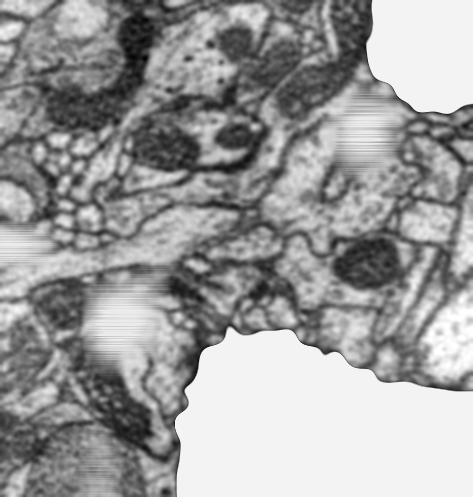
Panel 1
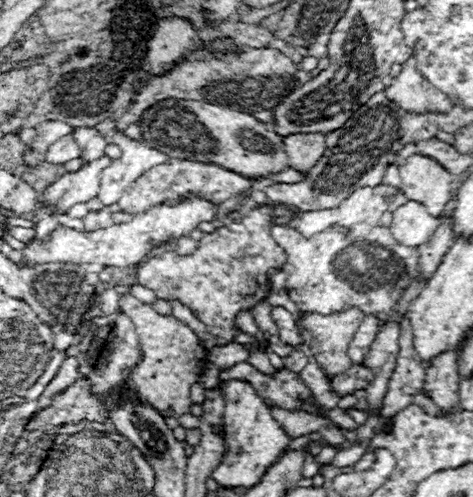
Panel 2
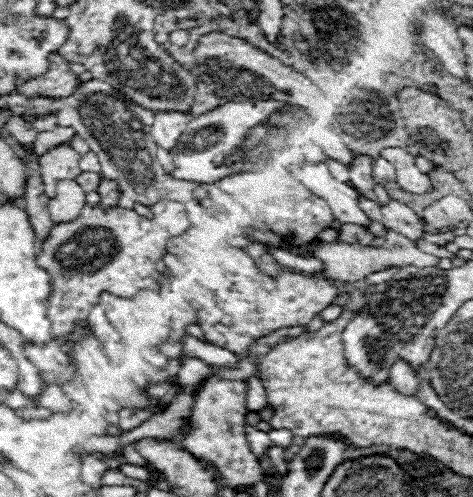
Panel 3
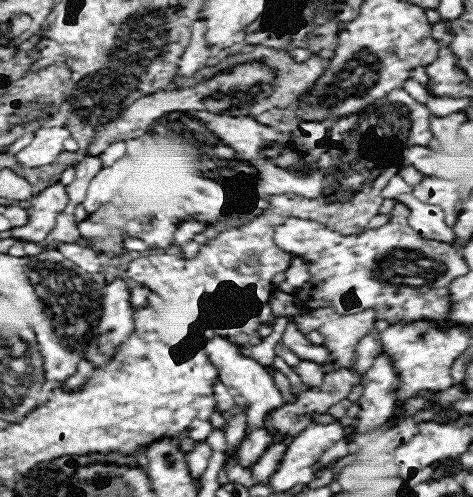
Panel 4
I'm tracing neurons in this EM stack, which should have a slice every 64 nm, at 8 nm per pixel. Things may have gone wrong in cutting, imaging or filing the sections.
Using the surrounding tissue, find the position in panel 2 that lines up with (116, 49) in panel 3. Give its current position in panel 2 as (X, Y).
(363, 63)

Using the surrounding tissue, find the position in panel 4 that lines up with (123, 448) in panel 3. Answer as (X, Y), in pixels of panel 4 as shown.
(351, 434)

